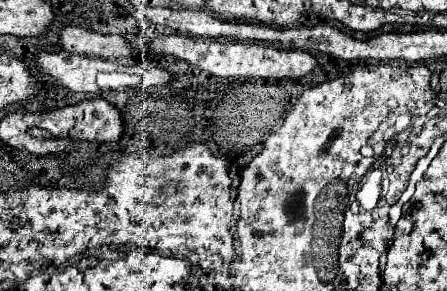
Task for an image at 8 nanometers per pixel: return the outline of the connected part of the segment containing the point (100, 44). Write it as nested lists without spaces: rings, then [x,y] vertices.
[[[65,26],[59,32],[59,38],[63,50],[73,54],[97,56],[97,58],[119,58],[131,54],[127,40],[123,40],[121,36],[97,34],[81,26]]]

